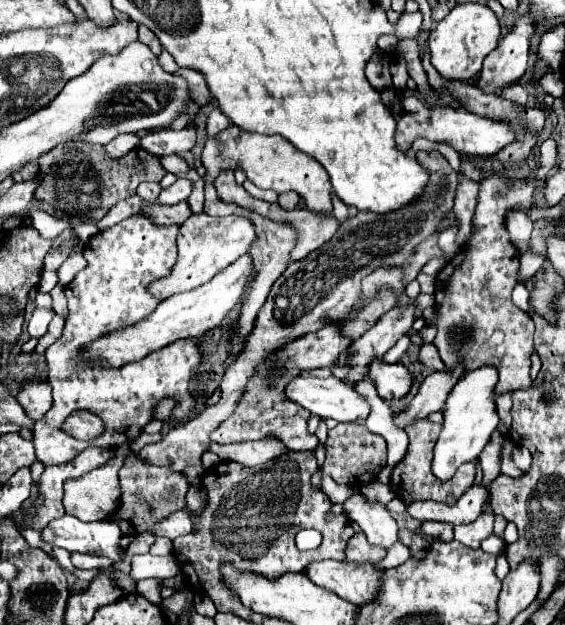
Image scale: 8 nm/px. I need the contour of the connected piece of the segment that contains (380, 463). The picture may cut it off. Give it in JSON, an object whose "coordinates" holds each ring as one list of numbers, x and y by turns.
{"coordinates":[[338,423,334,429,328,431,328,439,324,443,326,447,326,463,320,471,316,471,312,483,314,487,320,487,320,477,330,475,340,485,352,485,362,487,378,477,382,467,386,465,386,441,380,435,370,433,364,425,344,425]]}

